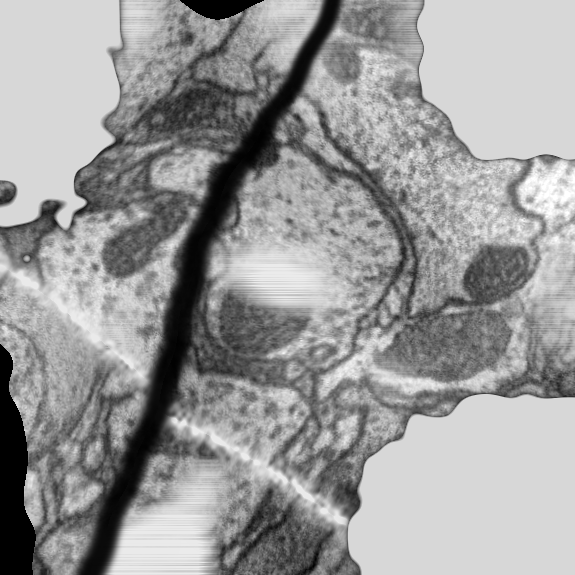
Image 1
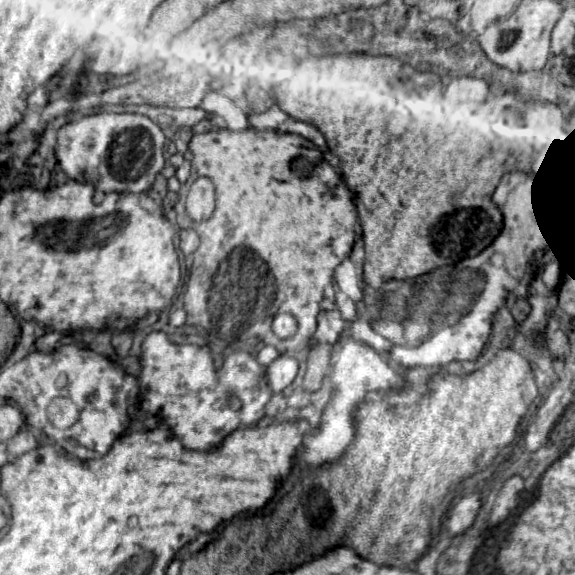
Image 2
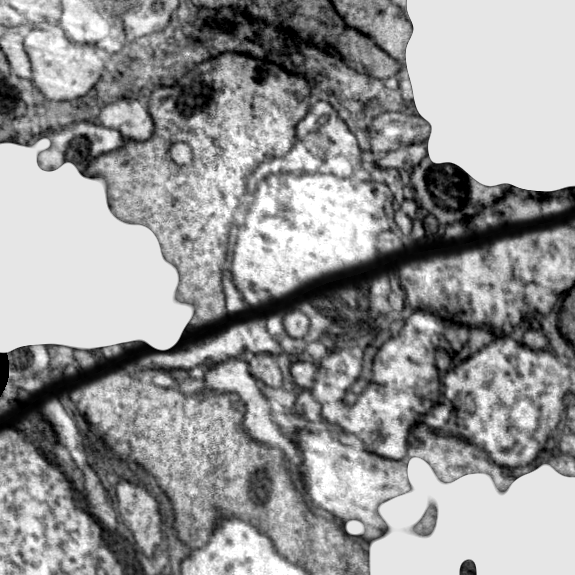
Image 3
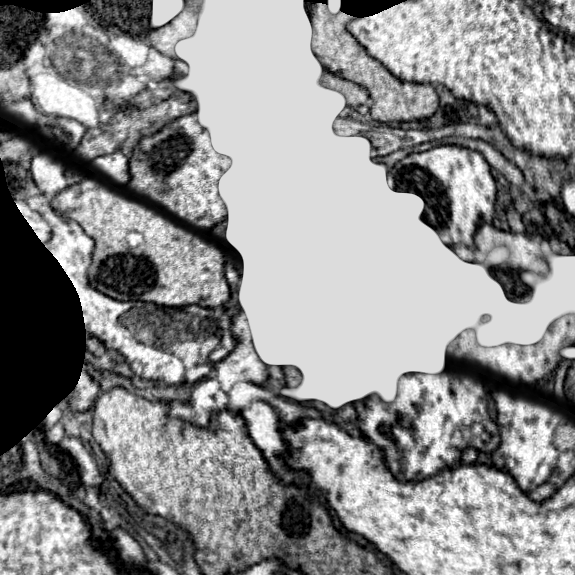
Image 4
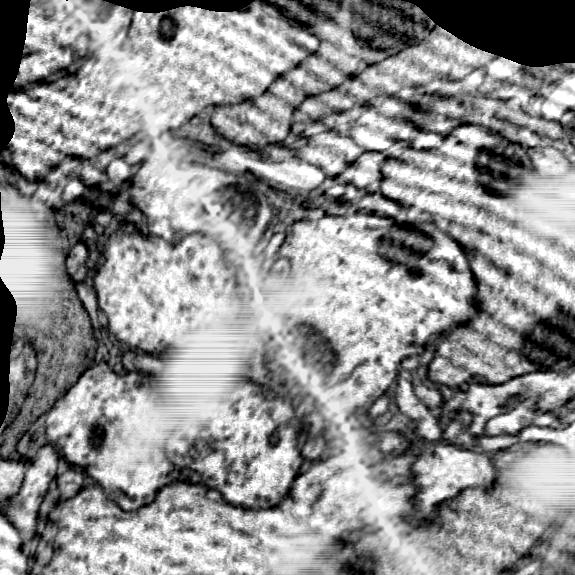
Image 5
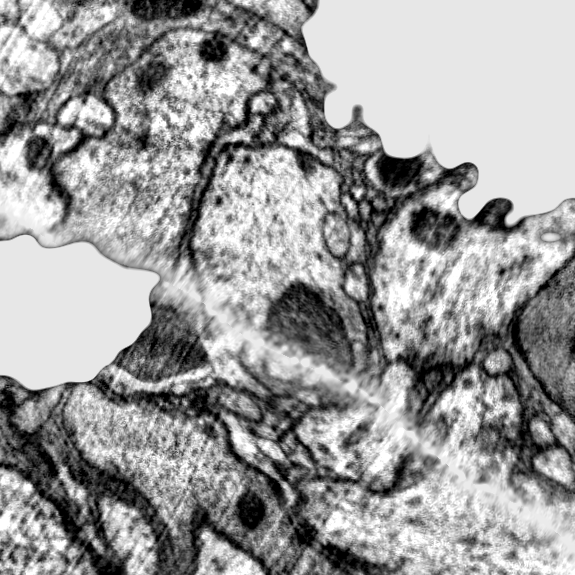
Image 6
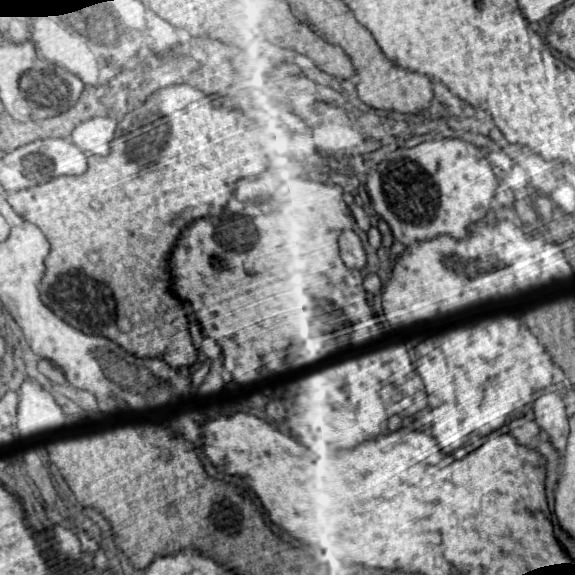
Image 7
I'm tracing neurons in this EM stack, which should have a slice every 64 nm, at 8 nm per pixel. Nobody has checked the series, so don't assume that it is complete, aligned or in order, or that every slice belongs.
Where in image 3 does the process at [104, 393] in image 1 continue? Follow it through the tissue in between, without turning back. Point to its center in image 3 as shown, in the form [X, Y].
[536, 341]

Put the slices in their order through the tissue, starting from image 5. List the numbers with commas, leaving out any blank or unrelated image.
5, 7, 4, 2, 3, 6, 1

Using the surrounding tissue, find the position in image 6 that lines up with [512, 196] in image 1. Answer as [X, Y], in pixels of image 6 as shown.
[78, 202]

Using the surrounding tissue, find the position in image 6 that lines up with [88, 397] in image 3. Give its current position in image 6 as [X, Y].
[82, 434]

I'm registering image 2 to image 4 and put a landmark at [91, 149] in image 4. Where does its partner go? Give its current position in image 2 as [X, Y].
[473, 65]

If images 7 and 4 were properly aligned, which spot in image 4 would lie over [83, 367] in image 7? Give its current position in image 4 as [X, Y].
[120, 333]

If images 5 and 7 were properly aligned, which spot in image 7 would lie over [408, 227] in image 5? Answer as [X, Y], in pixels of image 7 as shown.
[228, 216]

